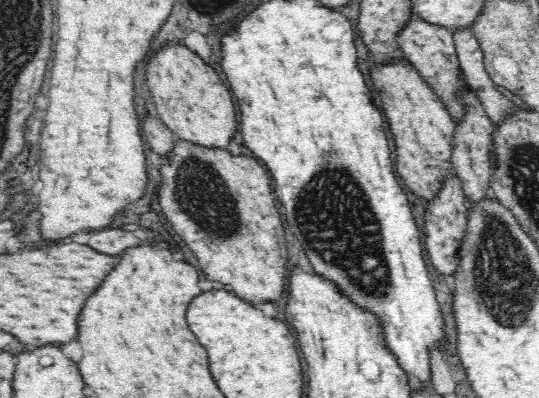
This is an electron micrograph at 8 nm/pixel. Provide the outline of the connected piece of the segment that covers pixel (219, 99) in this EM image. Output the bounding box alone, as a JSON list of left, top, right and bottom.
[145,43,238,149]

